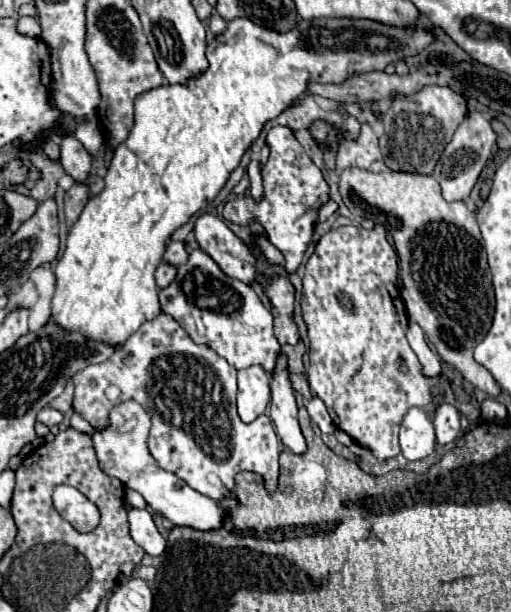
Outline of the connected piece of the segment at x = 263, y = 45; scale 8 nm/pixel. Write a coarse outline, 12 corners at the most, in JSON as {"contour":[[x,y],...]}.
{"contour":[[232,20],[136,100],[54,268],[50,322],[122,346],[166,240],[308,82],[422,52],[424,26]]}

